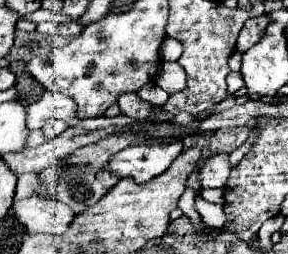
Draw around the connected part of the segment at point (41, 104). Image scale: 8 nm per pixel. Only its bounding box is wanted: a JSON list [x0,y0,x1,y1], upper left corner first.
[26,92,82,130]

